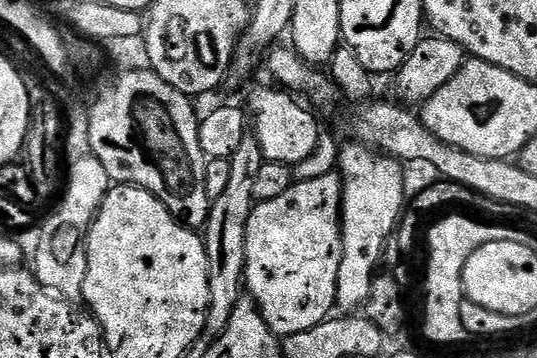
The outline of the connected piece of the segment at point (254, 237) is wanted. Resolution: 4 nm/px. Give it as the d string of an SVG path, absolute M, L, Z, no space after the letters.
M331 174L324 178L312 178L311 180L299 180L289 188L280 198L272 198L272 202L263 204L255 203L250 212L248 226L246 227L246 275L244 288L249 299L258 305L258 312L264 318L267 326L274 331L275 336L285 338L292 334L300 334L300 330L312 330L320 322L324 322L335 311L338 295L336 294L336 282L340 274L340 258L342 257L342 182L337 175Z

